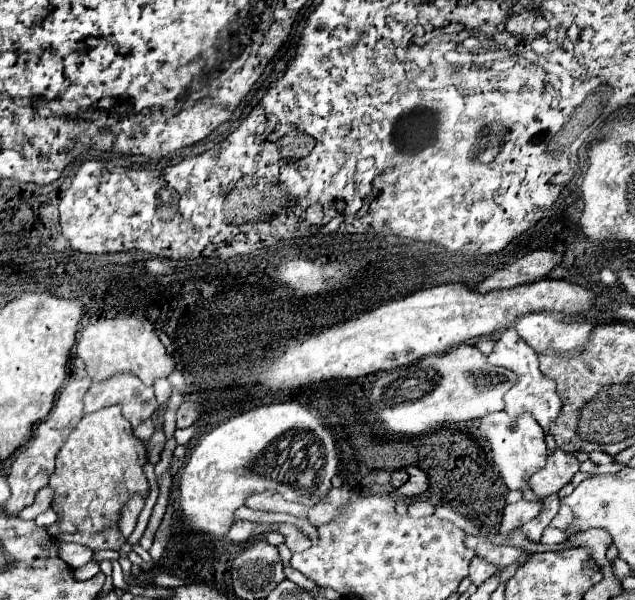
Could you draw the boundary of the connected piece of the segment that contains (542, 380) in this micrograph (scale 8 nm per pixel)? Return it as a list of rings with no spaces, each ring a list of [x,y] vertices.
[[[513,327],[505,329],[505,331],[499,331],[497,339],[495,339],[495,345],[493,345],[493,351],[487,355],[487,361],[491,365],[501,365],[501,367],[507,367],[511,369],[515,375],[517,375],[517,383],[509,389],[509,393],[505,395],[505,411],[509,415],[521,415],[525,411],[529,411],[535,421],[547,431],[549,429],[549,423],[553,417],[557,417],[557,413],[561,411],[561,399],[559,395],[555,393],[555,381],[545,377],[541,371],[539,371],[539,361],[537,361],[537,353],[533,353],[533,349],[529,345],[525,345],[525,341],[521,341],[515,333]]]

